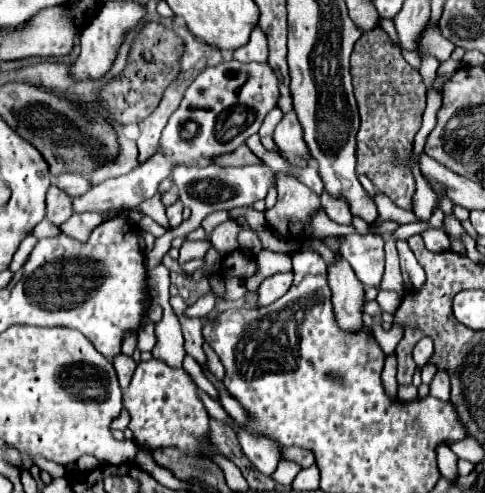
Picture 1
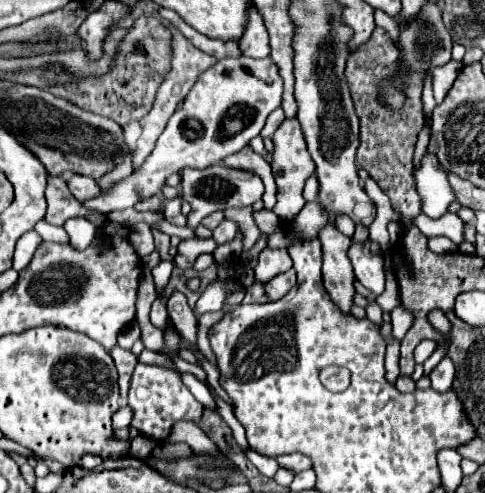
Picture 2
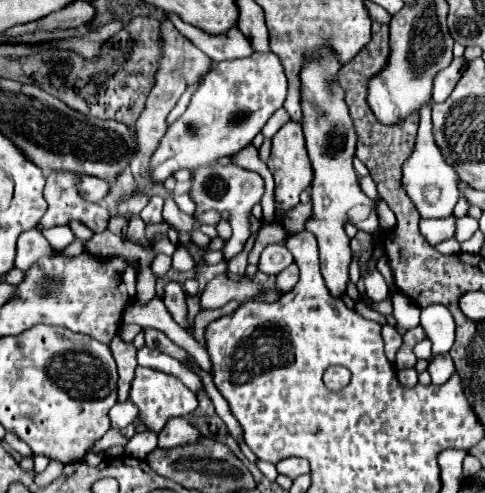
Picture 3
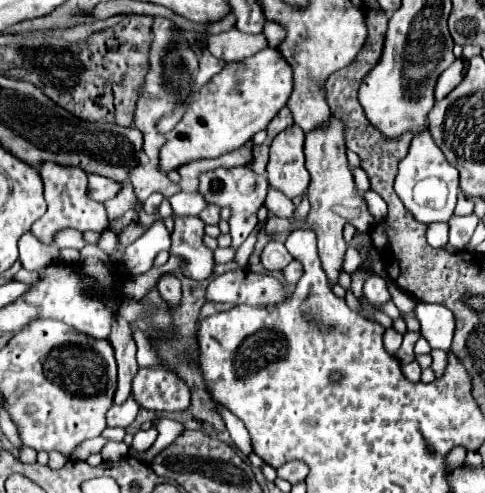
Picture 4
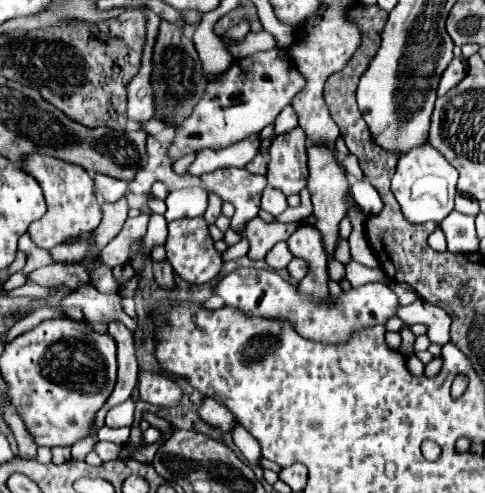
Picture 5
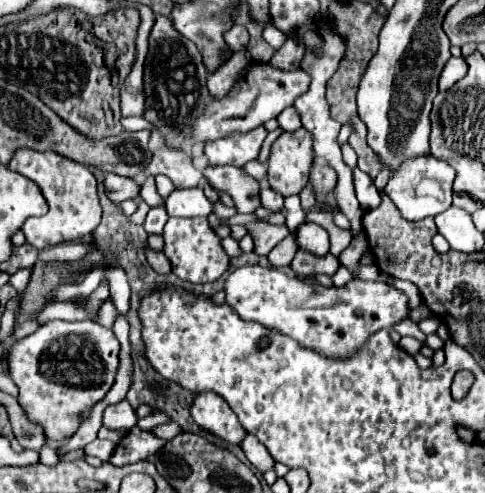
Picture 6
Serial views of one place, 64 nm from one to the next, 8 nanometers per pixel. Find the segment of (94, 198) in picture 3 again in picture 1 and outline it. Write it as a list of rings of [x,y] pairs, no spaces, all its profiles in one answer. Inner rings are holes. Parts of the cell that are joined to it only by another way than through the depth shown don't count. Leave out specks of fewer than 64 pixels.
[[[60,174],[56,178],[56,184],[60,188],[64,188],[64,192],[68,192],[72,198],[86,194],[92,188],[90,180],[84,178],[84,176],[80,176],[80,174]]]

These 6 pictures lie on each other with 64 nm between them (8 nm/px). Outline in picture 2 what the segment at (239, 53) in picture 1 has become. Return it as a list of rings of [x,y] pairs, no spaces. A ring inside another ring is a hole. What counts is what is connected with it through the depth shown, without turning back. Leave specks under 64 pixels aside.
[[[254,4],[248,8],[248,22],[246,22],[246,30],[242,34],[240,46],[242,46],[244,56],[248,54],[252,58],[264,58],[270,54],[268,32],[266,32],[264,20],[260,18],[260,12],[254,8]]]

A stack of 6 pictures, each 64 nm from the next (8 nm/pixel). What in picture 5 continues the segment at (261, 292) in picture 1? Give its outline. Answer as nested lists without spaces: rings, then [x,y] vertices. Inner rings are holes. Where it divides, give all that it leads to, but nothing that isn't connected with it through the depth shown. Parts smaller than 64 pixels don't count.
[[[296,256],[296,258],[292,258],[290,264],[288,264],[288,272],[290,272],[290,276],[292,276],[296,282],[300,282],[300,280],[308,274],[308,262]]]

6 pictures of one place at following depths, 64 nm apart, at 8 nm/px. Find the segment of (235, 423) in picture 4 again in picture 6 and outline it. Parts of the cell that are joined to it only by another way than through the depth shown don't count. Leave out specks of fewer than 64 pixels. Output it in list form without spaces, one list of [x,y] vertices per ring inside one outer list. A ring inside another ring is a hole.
[[[248,434],[248,436],[244,438],[244,442],[242,442],[242,450],[244,450],[246,458],[250,460],[250,464],[252,464],[254,468],[258,468],[260,472],[272,470],[274,464],[276,464],[276,460],[266,452],[266,448],[264,448],[252,434]]]

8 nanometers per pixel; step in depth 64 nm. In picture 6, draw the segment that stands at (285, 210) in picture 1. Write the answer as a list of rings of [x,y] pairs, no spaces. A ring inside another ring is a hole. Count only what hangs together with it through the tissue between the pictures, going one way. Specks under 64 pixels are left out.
[[[304,128],[296,132],[284,132],[270,150],[268,182],[284,198],[300,194],[308,184],[310,168],[314,162],[312,134]]]

